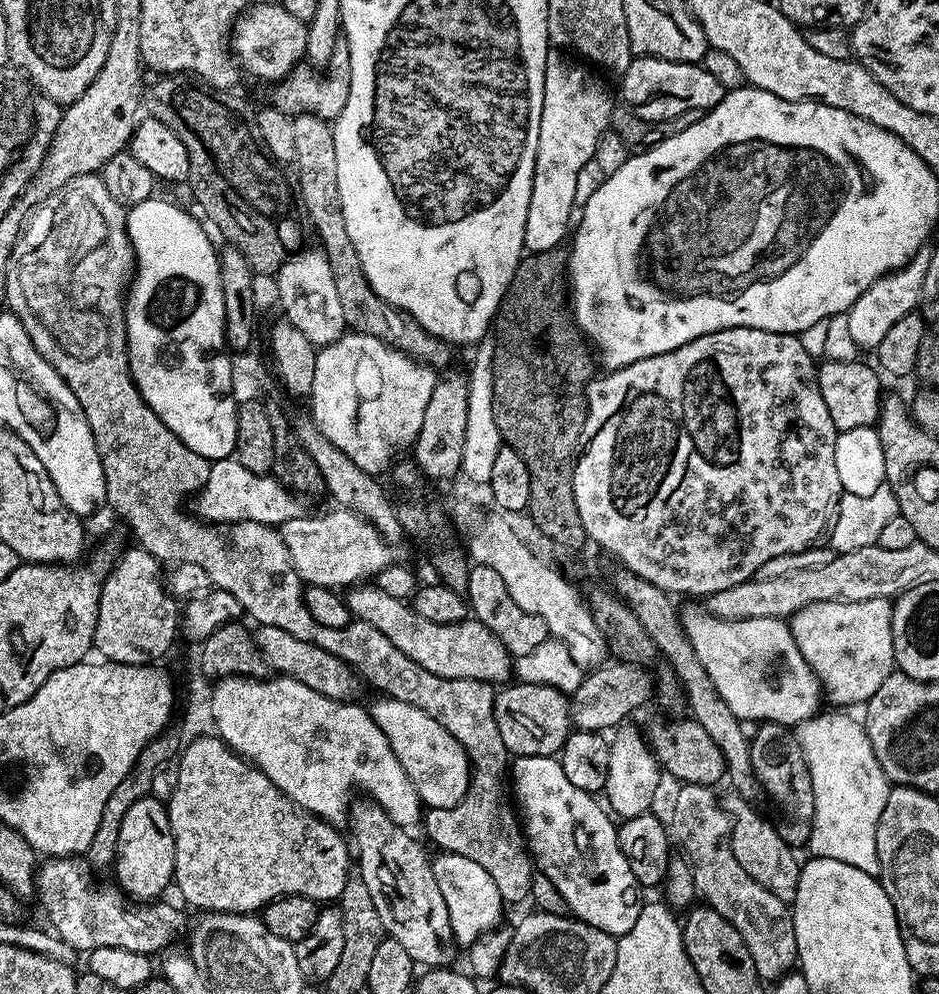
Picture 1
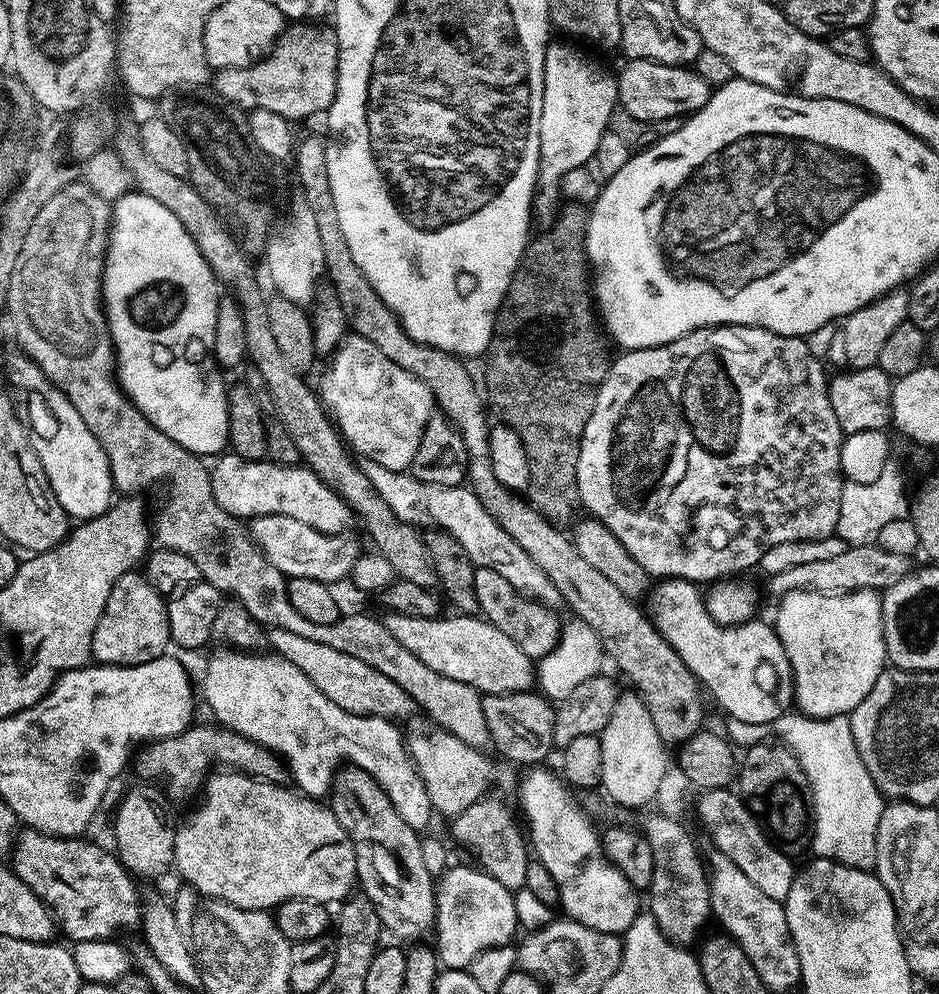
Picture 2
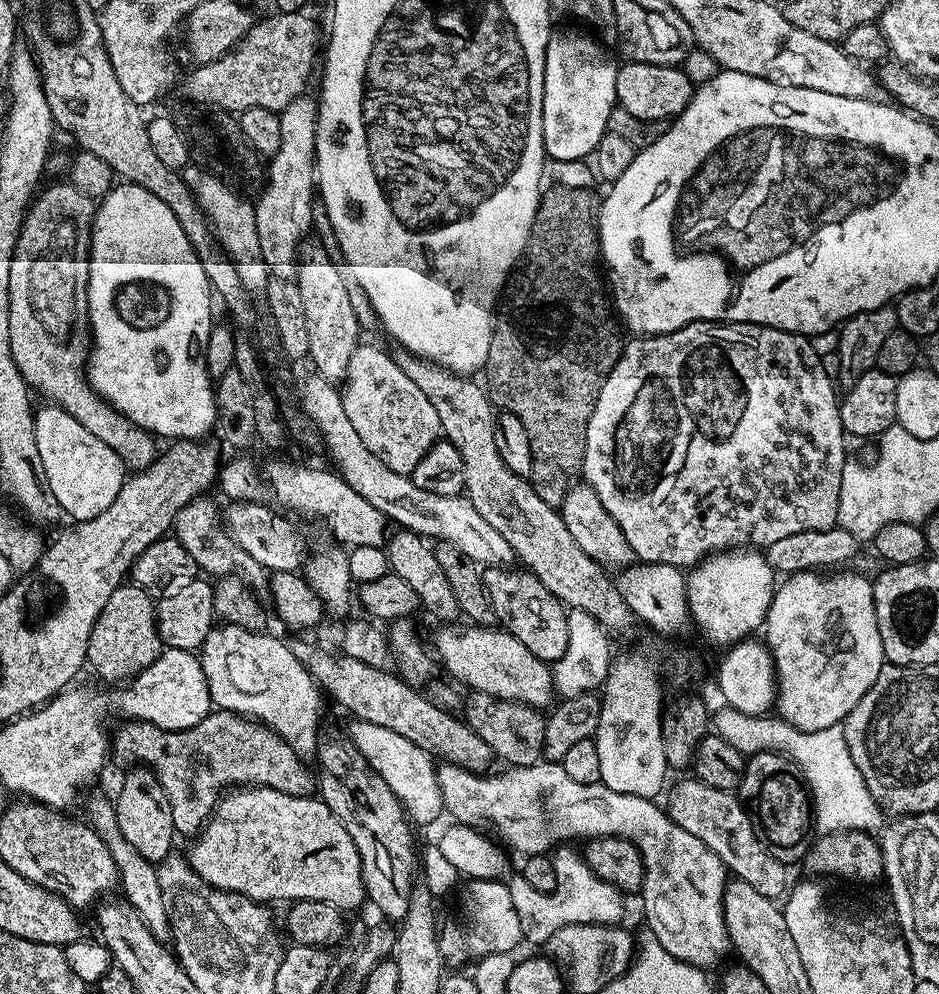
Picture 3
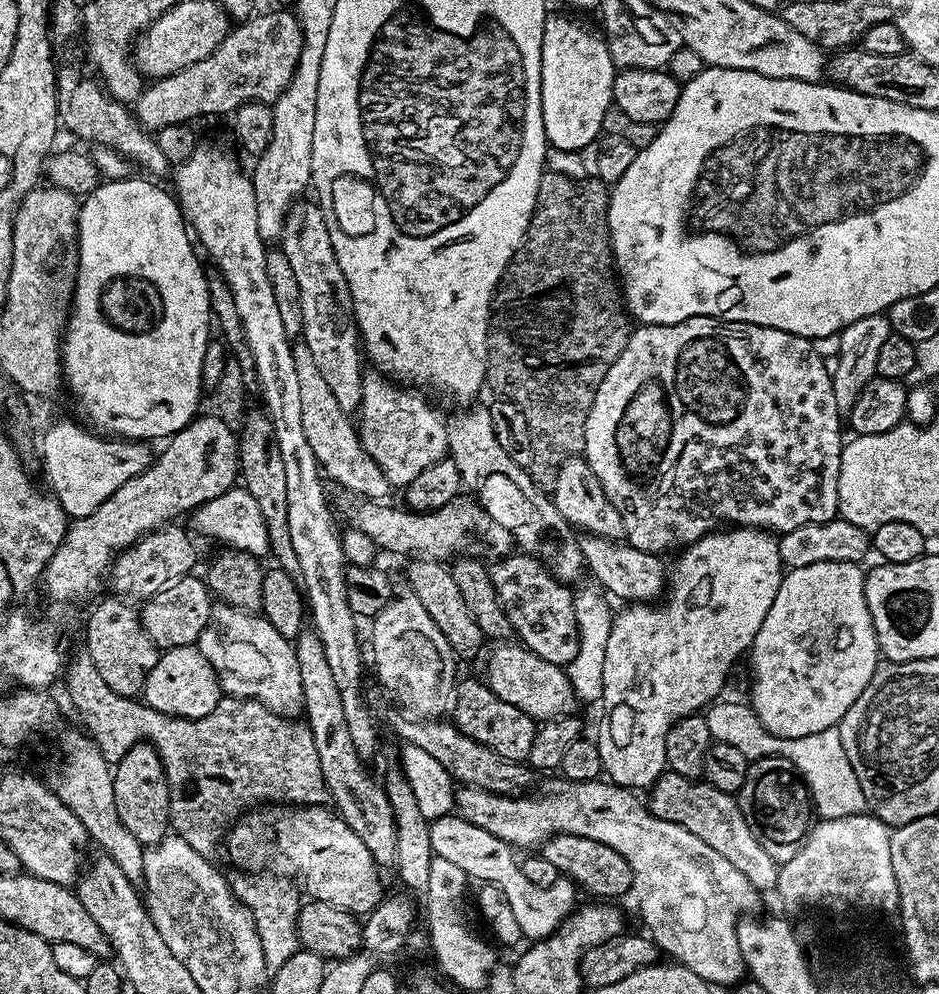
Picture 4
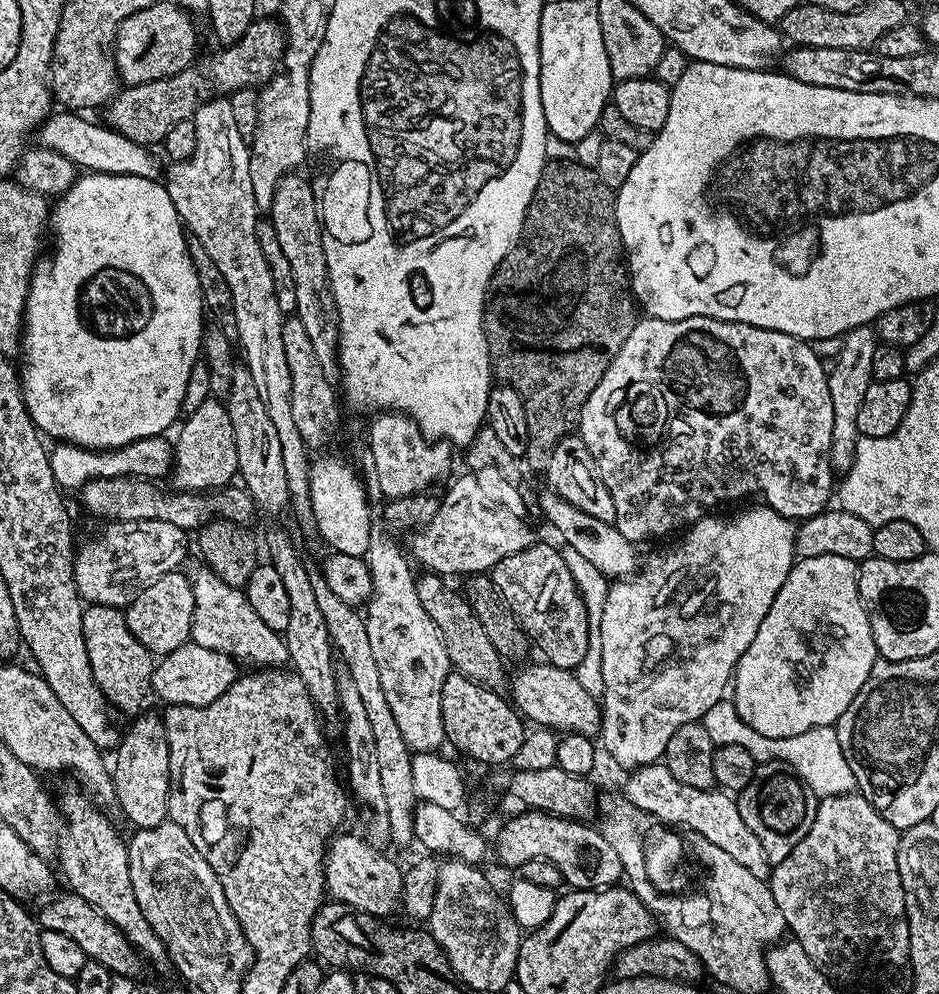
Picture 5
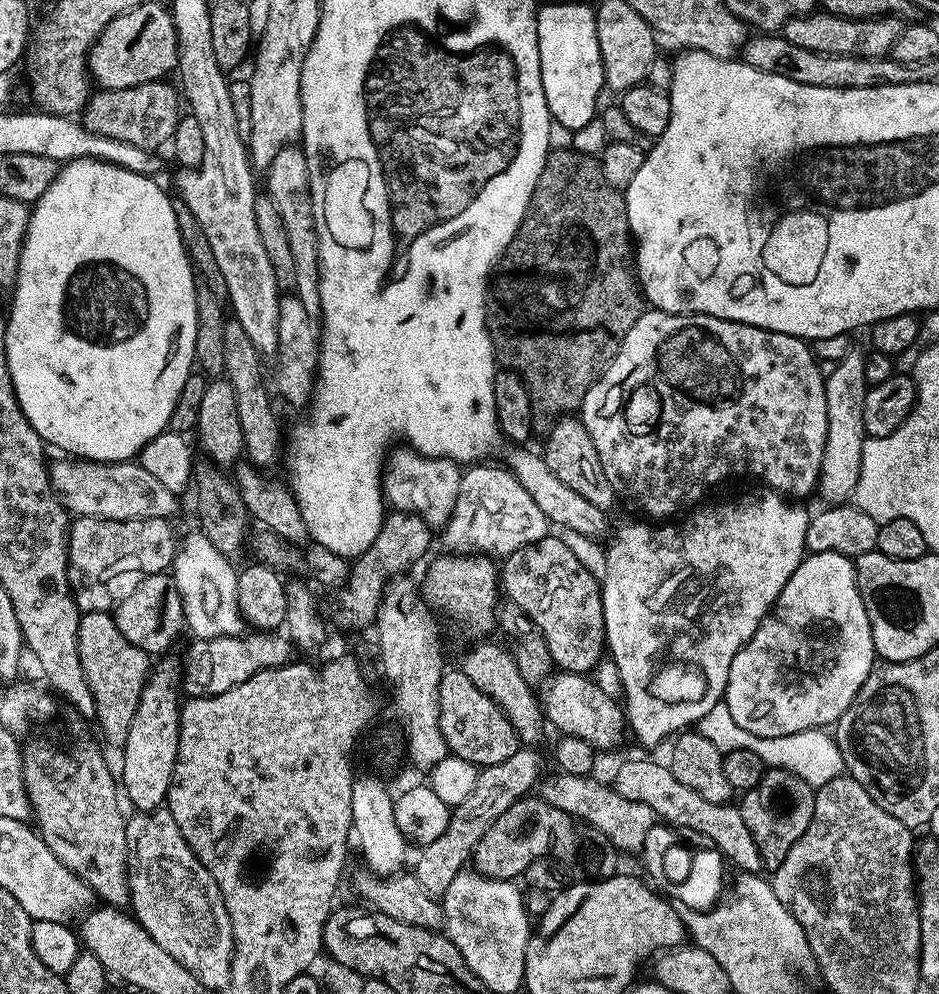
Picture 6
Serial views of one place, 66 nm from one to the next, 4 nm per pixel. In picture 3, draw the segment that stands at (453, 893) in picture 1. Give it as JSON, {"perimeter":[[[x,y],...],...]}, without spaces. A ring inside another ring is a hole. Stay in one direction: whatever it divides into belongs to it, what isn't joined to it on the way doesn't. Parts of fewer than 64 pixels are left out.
{"perimeter":[[[471,880],[459,889],[460,892],[460,921],[457,924],[448,924],[439,929],[441,958],[449,969],[456,970],[467,956],[479,958],[490,954],[515,953],[515,948],[521,946],[523,934],[521,923],[518,922],[517,911],[514,910],[514,901],[504,880]]]}

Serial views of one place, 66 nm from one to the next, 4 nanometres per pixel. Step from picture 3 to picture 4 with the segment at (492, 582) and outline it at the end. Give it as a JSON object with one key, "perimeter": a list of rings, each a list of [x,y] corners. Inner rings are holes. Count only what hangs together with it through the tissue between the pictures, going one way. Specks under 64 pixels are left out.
{"perimeter":[[[519,554],[508,556],[495,565],[490,571],[494,590],[500,599],[500,605],[510,618],[519,643],[530,649],[538,658],[566,666],[578,654],[580,635],[576,611],[572,605],[573,589],[565,581],[556,579],[535,555]]]}

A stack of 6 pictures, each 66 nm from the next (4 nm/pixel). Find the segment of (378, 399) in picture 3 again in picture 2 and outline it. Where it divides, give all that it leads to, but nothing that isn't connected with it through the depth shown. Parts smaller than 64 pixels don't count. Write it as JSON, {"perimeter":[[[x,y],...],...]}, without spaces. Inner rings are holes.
{"perimeter":[[[355,334],[345,339],[332,353],[327,364],[328,369],[320,380],[320,388],[318,384],[318,395],[326,405],[345,445],[357,457],[373,460],[378,466],[386,466],[386,470],[391,472],[411,469],[414,453],[418,451],[418,442],[422,442],[422,430],[426,430],[426,422],[434,414],[432,391],[428,389],[428,385],[414,378],[414,374],[402,370],[402,366],[390,362],[390,358],[386,358],[386,354],[382,354],[382,350],[374,346],[374,342],[366,342],[366,338]]]}

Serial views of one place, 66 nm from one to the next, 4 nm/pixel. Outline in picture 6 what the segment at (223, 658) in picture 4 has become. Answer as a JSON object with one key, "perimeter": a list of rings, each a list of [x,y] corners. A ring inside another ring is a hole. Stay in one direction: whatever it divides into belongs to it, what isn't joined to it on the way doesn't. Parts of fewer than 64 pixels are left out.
{"perimeter":[[[199,530],[179,541],[170,575],[184,607],[184,623],[187,631],[198,640],[239,636],[246,625],[238,606],[238,570],[233,561],[224,556],[210,538]]]}

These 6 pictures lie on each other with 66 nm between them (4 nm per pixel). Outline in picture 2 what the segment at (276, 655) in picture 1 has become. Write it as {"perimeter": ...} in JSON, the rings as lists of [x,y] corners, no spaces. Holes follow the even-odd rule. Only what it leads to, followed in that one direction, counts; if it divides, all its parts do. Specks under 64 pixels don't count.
{"perimeter":[[[273,628],[267,633],[267,643],[272,644],[271,651],[277,656],[294,662],[334,706],[342,706],[350,714],[359,716],[377,716],[393,722],[401,722],[407,716],[418,712],[418,705],[412,700],[394,678],[386,678],[386,674],[374,670],[374,666],[366,666],[362,658],[346,654],[342,650],[334,650],[334,646],[326,646],[326,642],[314,642],[314,638],[302,638],[302,634],[293,634],[290,630]]]}

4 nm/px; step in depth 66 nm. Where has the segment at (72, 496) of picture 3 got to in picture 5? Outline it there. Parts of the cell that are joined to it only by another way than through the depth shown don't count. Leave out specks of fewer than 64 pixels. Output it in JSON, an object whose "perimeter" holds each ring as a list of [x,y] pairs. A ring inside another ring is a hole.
{"perimeter":[[[167,435],[151,436],[130,442],[121,448],[111,450],[97,450],[94,448],[80,448],[76,444],[57,443],[50,452],[54,478],[61,489],[83,489],[90,480],[102,478],[118,478],[131,476],[142,480],[160,482],[171,473],[174,463],[174,444]]]}

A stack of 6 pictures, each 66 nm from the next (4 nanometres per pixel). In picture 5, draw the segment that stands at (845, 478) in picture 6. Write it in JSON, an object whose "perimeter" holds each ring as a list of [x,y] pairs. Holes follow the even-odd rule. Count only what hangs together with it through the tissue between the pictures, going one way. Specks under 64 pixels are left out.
{"perimeter":[[[872,326],[855,328],[845,332],[842,337],[842,350],[834,358],[828,372],[830,386],[830,403],[834,406],[834,434],[830,442],[830,458],[833,469],[837,473],[847,473],[848,467],[854,462],[856,441],[861,434],[858,430],[858,406],[862,406],[862,398],[866,398],[866,390],[871,386],[872,367],[874,366],[874,350],[878,343],[876,329]]]}

